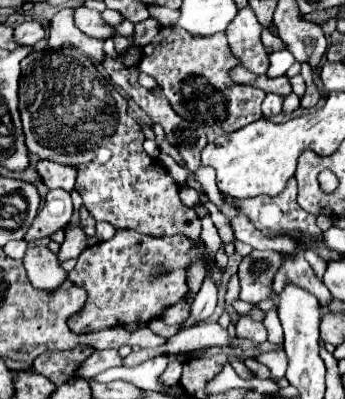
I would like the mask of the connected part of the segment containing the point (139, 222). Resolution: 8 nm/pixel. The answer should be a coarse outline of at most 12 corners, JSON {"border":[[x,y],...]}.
{"border":[[75,46],[21,60],[29,152],[95,220],[199,238],[127,100]]}

